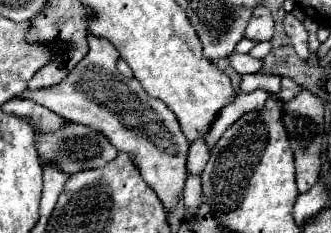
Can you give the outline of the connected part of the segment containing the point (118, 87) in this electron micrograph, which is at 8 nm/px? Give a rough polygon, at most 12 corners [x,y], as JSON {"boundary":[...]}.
{"boundary":[[89,33],[69,77],[21,97],[133,155],[171,209],[189,141],[119,53]]}

